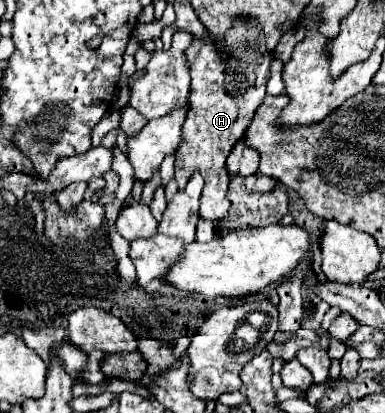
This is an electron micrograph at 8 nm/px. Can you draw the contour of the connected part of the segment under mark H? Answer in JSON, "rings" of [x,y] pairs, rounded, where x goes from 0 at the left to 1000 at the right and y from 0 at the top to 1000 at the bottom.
{"rings":[[[608,51],[608,70],[587,85],[592,114],[566,128],[545,90],[530,99],[504,94],[488,119],[488,148],[499,162],[499,220],[494,220],[494,269],[473,308],[473,346],[457,366],[457,443],[468,458],[494,438],[504,419],[519,419],[535,438],[519,482],[519,525],[551,540],[592,525],[597,487],[587,477],[597,424],[587,414],[587,380],[603,356],[634,332],[644,303],[655,298],[665,259],[691,230],[696,162],[706,133],[691,123],[686,85],[660,51]]]}

